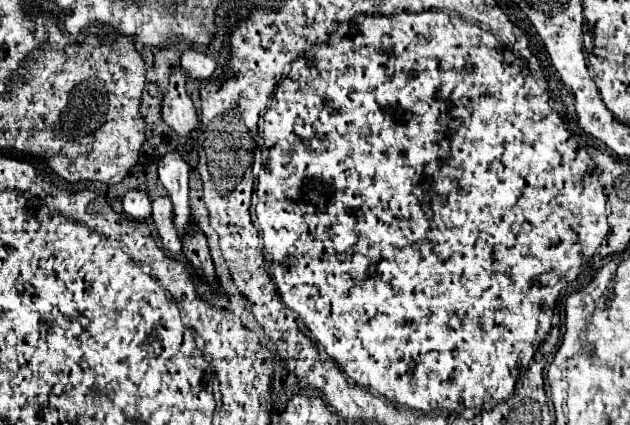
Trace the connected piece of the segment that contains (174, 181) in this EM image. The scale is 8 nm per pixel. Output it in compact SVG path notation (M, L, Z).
M173 150L167 152L159 160L159 180L167 190L167 196L173 202L175 212L175 226L179 230L179 238L183 238L185 228L191 222L191 210L189 210L189 164L183 160L183 156Z

